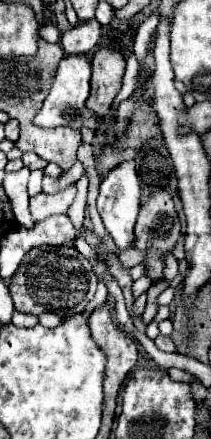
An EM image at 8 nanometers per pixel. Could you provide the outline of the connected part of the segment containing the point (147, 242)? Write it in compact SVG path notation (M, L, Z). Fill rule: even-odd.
M158 189L140 209L138 223L138 245L136 249L146 251L146 275L152 277L152 281L162 279L162 255L174 249L174 243L178 241L180 233L180 219L174 209L172 193L170 189Z

